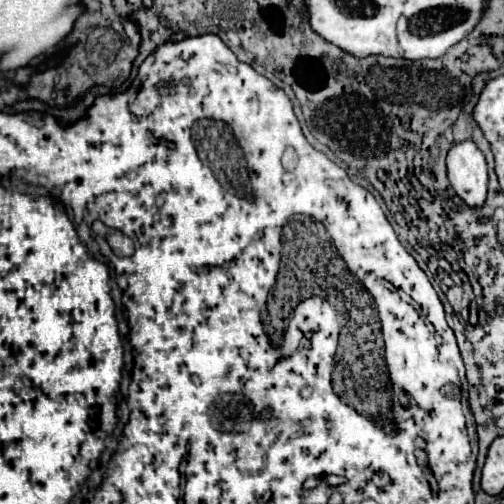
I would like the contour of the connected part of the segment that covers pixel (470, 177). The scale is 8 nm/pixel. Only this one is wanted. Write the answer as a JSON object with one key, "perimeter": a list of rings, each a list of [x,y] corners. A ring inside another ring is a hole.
{"perimeter":[[[472,140],[454,144],[446,158],[448,178],[456,194],[470,206],[482,208],[486,202],[488,172],[484,154]]]}

